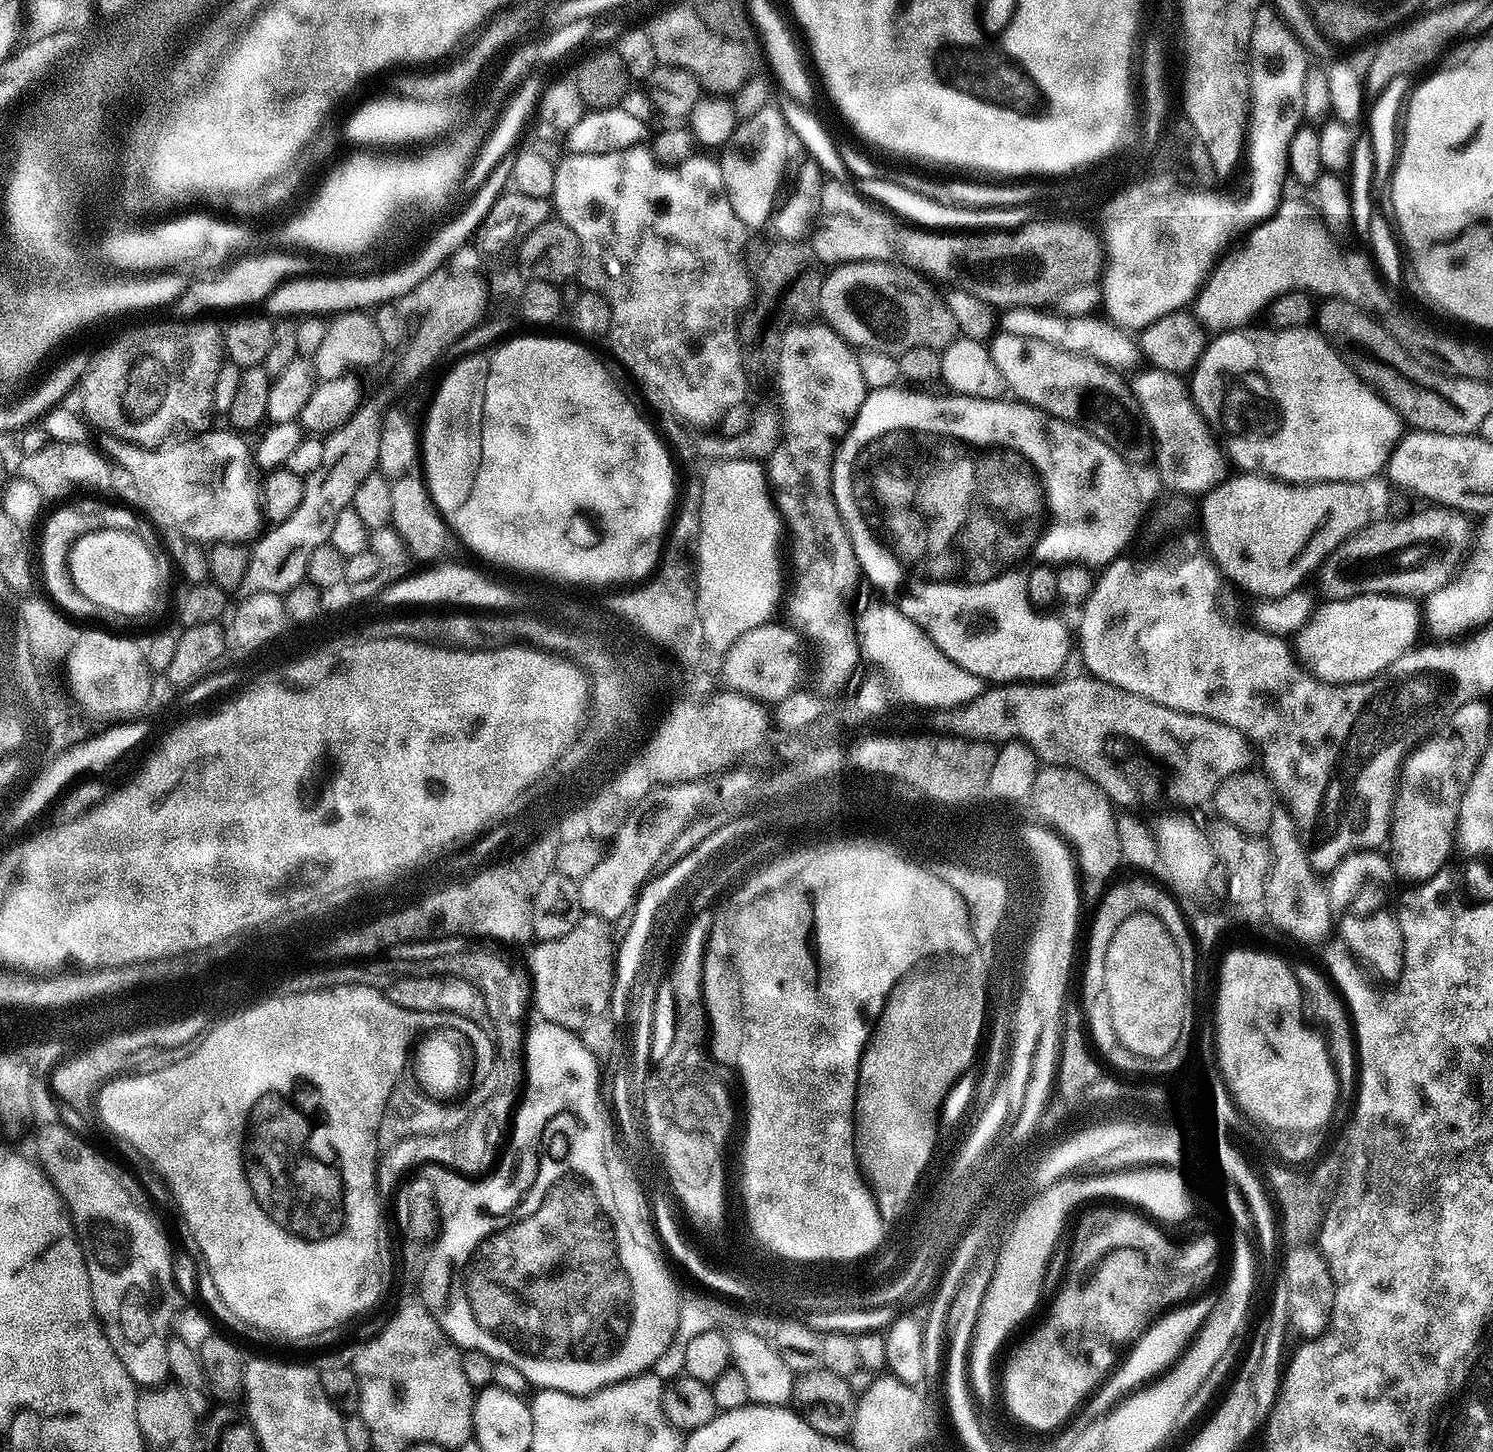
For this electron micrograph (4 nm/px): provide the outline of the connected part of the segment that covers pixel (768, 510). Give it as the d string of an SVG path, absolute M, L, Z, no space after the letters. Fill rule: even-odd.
M755 459L742 460L722 460L711 465L708 473L704 472L702 478L707 483L707 491L704 495L704 504L701 506L701 542L700 542L700 599L699 610L704 621L704 628L707 629L707 636L711 640L724 644L730 639L737 639L743 632L749 632L752 628L757 628L769 623L772 616L772 591L780 584L780 570L776 566L776 531L781 531L782 521L776 511L774 502L770 497L765 471L759 466Z

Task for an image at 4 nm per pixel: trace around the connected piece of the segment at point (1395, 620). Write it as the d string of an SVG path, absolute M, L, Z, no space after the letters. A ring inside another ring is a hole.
M1368 594L1366 596L1355 596L1349 600L1324 600L1321 605L1321 608L1317 607L1313 611L1308 621L1301 626L1299 632L1295 633L1294 655L1302 665L1304 671L1311 672L1317 680L1325 680L1327 684L1356 684L1359 680L1370 680L1374 676L1387 672L1395 660L1402 658L1402 654L1409 652L1413 645L1415 645L1412 643L1416 640L1416 631L1421 631L1422 628L1422 616L1419 612L1417 601L1406 596L1378 596L1376 594Z

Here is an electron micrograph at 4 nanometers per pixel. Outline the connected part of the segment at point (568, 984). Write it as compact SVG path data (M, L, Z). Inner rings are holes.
M588 914L581 918L572 930L557 940L541 940L532 952L532 972L530 971L530 992L534 997L534 1008L541 1012L543 1019L549 1024L557 1024L563 1028L579 1030L590 1022L590 1018L598 1018L609 1011L612 999L614 973L614 938L613 925L606 920Z

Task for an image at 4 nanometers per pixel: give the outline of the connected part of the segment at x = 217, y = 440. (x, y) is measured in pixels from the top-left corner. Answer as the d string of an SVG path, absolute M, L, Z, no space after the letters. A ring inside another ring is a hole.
M205 430L184 438L188 440L181 444L168 442L159 448L139 448L108 436L103 451L117 469L132 475L137 490L154 507L161 508L174 523L180 524L189 541L251 541L261 531L262 521L262 480L259 475L256 477L253 449L235 431L212 431Z

